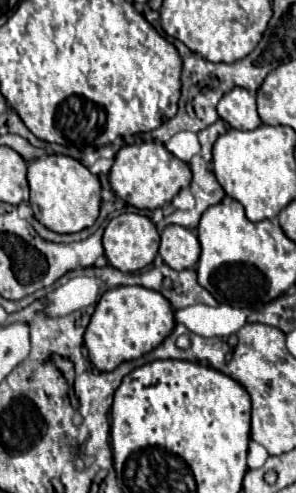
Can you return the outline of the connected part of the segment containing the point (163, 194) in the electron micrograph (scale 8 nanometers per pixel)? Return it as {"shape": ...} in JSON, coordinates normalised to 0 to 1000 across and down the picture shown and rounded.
{"shape":[[[490,288],[490,292],[449,292],[449,296],[416,296],[395,316],[389,333],[368,349],[368,369],[382,389],[429,414],[476,422],[476,426],[524,426],[584,406],[584,398],[611,385],[632,381],[645,369],[645,345],[639,337],[591,320],[551,292],[524,288]]]}

